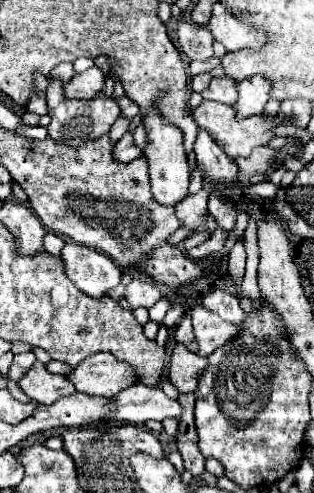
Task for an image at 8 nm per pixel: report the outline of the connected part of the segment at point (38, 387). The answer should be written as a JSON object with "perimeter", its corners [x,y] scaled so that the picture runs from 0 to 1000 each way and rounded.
{"perimeter":[[[108,736],[108,744],[57,773],[57,781],[96,809],[134,822],[166,822],[178,809],[242,797],[236,781],[210,773],[204,761],[172,761],[146,753],[134,736]]]}

